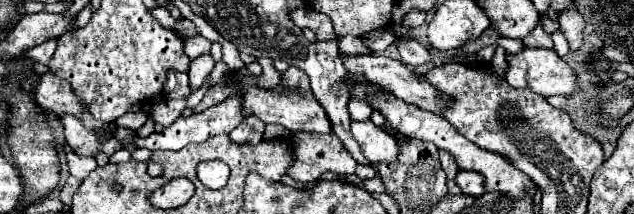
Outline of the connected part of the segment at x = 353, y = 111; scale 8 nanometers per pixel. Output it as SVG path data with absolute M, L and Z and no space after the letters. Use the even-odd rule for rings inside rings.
M349 100L347 108L349 108L349 116L353 120L369 120L369 116L373 112L373 108L367 102L361 102L361 100Z

